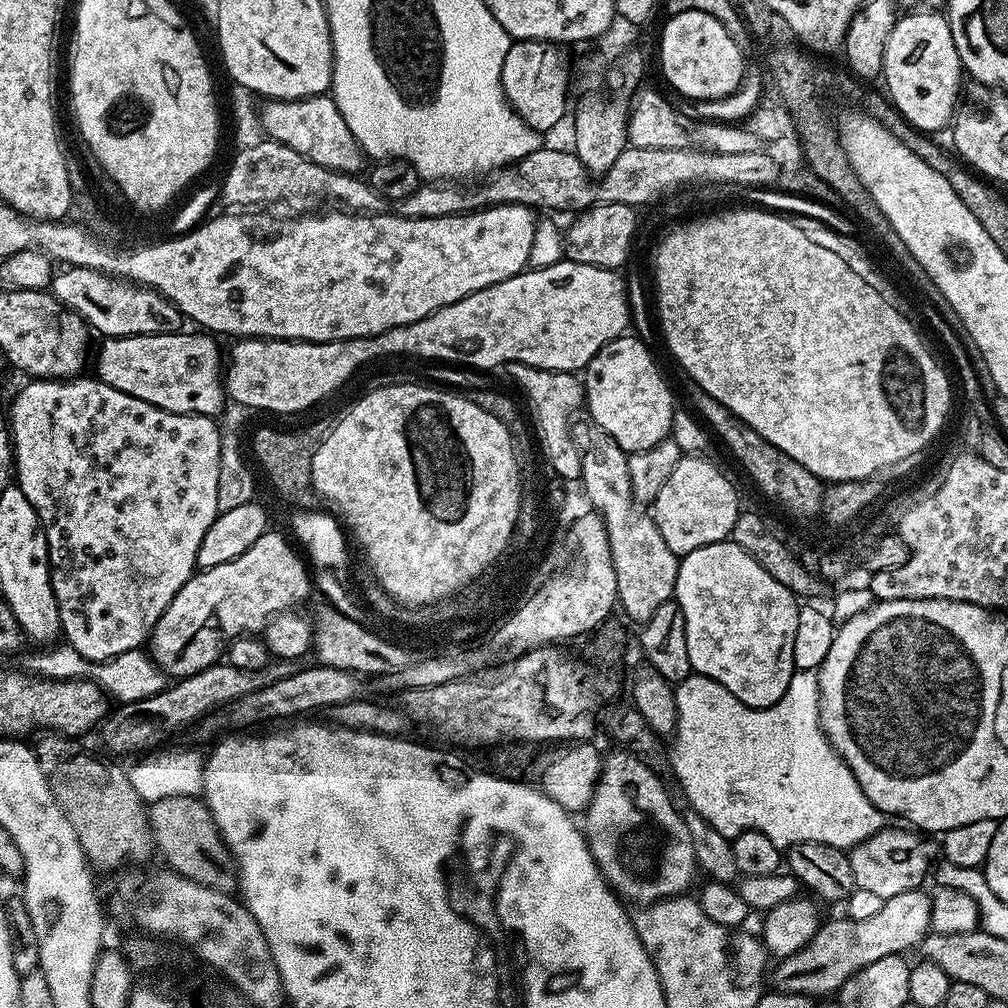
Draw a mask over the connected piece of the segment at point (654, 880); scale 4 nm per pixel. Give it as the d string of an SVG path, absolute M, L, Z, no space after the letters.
M629 750L612 752L609 756L607 753L603 762L592 801L588 803L586 815L583 817L585 820L582 820L582 831L590 854L604 875L604 881L621 901L632 906L657 904L659 900L671 900L673 896L685 895L692 879L698 876L693 839L681 810L676 809L671 794L656 777L657 769Z

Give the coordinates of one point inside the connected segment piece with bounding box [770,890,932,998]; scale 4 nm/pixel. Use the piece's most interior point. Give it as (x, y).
(839, 949)

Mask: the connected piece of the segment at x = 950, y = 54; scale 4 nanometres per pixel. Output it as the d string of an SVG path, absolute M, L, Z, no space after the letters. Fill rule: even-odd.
M912 10L901 15L890 31L886 42L882 81L888 87L886 96L893 107L912 125L925 134L936 134L939 128L951 125L962 100L962 65L954 46L954 34L948 25L948 17L940 10Z

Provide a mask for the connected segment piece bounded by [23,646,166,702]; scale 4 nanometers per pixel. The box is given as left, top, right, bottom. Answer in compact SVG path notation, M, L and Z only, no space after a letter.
M69 646L56 648L53 652L36 652L24 660L23 667L29 673L50 680L93 680L99 688L113 701L127 702L141 700L147 696L158 694L166 686L166 676L158 667L155 660L151 659L147 651L140 648L131 649L129 652L117 656L115 659L104 663L92 663Z

